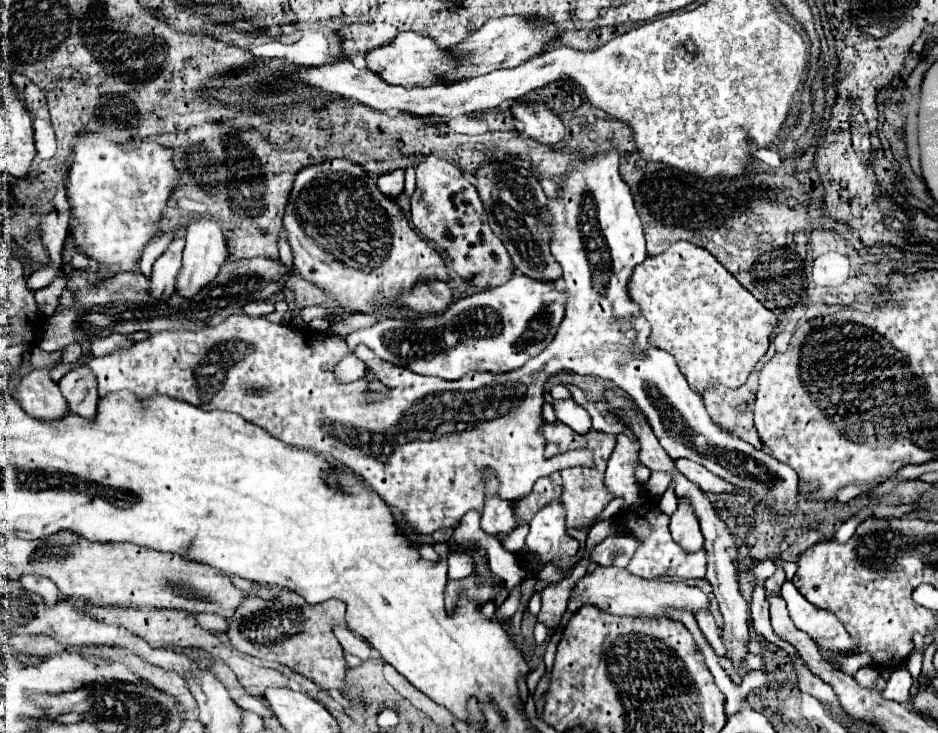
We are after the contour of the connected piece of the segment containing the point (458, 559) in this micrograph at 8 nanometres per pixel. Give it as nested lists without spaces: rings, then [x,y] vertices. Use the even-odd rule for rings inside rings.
[[[451,552],[447,562],[449,579],[463,579],[475,571],[475,563],[467,552]]]

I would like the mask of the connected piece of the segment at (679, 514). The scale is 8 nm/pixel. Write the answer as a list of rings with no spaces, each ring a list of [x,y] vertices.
[[[679,499],[677,511],[671,515],[671,535],[683,549],[701,549],[703,533],[699,527],[699,519],[687,499]]]

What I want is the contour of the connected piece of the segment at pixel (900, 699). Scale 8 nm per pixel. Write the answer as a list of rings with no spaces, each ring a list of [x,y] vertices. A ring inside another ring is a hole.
[[[906,668],[896,669],[889,679],[882,696],[885,699],[893,700],[895,703],[905,703],[912,710],[910,698],[910,688],[913,684],[913,678]]]

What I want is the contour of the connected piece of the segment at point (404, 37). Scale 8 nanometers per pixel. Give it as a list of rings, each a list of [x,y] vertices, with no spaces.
[[[399,33],[391,43],[379,45],[365,53],[367,71],[379,75],[389,85],[401,85],[405,89],[411,87],[425,87],[443,81],[439,75],[453,69],[455,63],[459,63],[459,57],[453,57],[451,51],[443,51],[437,47],[437,43],[429,37],[421,37],[417,33]]]

